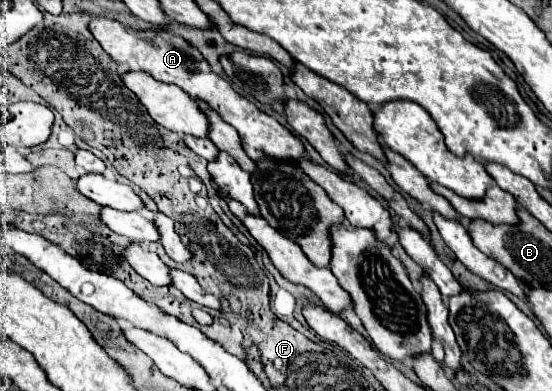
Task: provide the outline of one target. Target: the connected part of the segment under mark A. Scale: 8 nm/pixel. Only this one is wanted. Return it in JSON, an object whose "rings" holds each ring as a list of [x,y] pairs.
{"rings":[[[96,17],[88,23],[88,29],[92,31],[94,39],[102,45],[102,49],[116,61],[126,63],[130,69],[142,69],[148,71],[154,79],[178,85],[182,91],[186,91],[190,97],[204,99],[226,123],[230,123],[240,139],[246,155],[250,159],[262,159],[262,157],[274,157],[274,159],[286,159],[286,161],[298,161],[300,157],[306,157],[304,145],[296,135],[292,135],[284,125],[280,125],[274,117],[260,111],[254,103],[238,95],[228,81],[224,81],[220,75],[216,75],[202,53],[190,45],[186,39],[166,31],[166,29],[146,29],[138,31],[134,27],[126,27],[124,23],[108,17]]]}

